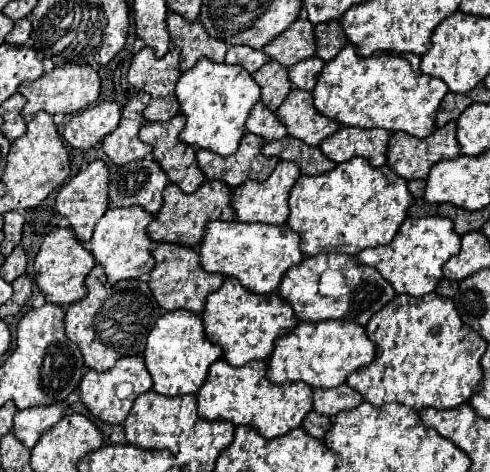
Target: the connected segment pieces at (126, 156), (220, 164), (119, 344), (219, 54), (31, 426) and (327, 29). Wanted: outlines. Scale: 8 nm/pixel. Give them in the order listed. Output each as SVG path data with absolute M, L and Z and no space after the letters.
M138 92L134 94L122 108L122 118L118 128L104 136L102 140L102 150L104 154L112 160L112 164L128 164L132 160L140 160L144 156L152 154L152 146L146 146L144 142L138 140L138 130L146 122L142 118L142 110L148 104L150 94Z
M244 134L242 140L240 140L240 146L238 146L238 150L236 150L236 154L222 158L220 154L206 152L206 150L198 150L198 152L196 152L196 160L198 160L198 166L200 166L200 170L204 172L206 180L222 180L222 182L226 182L226 186L230 186L230 188L236 188L236 186L240 186L240 184L244 184L244 182L248 182L248 180L258 180L258 182L262 182L262 180L266 180L266 178L272 174L272 170L274 170L276 164L278 164L278 158L266 158L266 156L260 152L262 144L264 144L262 138L258 138L256 134Z
M94 266L84 284L88 288L86 298L70 304L64 316L64 332L80 348L84 364L96 372L106 372L118 358L142 356L146 338L162 314L148 284L144 280L126 280L110 286L102 274L102 266Z
M178 14L166 16L166 26L170 40L180 48L180 70L186 72L190 66L194 66L196 60L208 58L212 62L224 62L226 56L226 42L218 42L216 38L210 38L198 22L186 22L184 18L178 18Z
M66 402L54 404L54 406L44 406L44 408L30 408L24 412L16 412L14 414L14 426L12 426L12 434L26 446L32 448L38 438L50 430L62 416L64 416L64 408Z
M338 22L316 24L314 26L314 38L316 38L314 56L318 56L324 62L332 60L348 44L346 36L342 34L342 28L338 26Z

